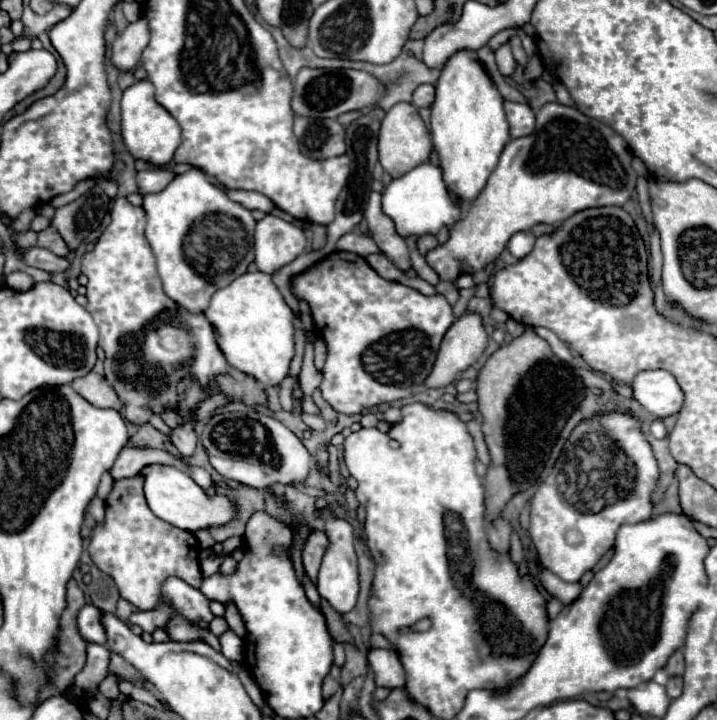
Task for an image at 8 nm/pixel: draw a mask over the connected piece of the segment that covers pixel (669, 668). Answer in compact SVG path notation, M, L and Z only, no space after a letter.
M682 650L672 654L672 658L668 660L664 670L668 672L668 676L682 676L684 674L684 656L682 656Z

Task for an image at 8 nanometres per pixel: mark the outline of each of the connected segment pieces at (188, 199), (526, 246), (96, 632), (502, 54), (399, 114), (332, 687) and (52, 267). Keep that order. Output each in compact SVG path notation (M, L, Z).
M192 168L178 174L162 192L144 196L144 210L148 216L146 238L156 256L156 268L164 284L164 292L188 312L204 312L212 294L232 280L242 276L254 262L254 226L252 212L238 202L232 202L218 186L214 186L200 170Z
M516 232L510 242L508 242L508 250L516 256L516 258L524 258L532 252L536 242L536 236L532 232Z
M86 604L78 614L78 626L80 634L88 638L88 642L106 644L106 630L102 626L102 610L94 604Z
M504 44L502 48L496 50L496 64L498 64L498 70L500 70L502 76L510 76L510 74L514 72L516 60L514 60L514 56L512 56L508 44Z
M400 102L396 106L392 106L386 112L386 118L382 122L380 128L380 142L378 142L378 152L380 152L380 164L382 168L392 176L392 178L400 178L406 172L410 172L412 168L424 164L430 160L430 152L432 152L432 140L430 140L430 132L426 130L418 110L408 104L408 102Z
M334 664L328 672L328 676L324 678L324 684L322 684L322 696L328 700L336 690L340 688L340 668Z
M40 246L24 250L24 262L34 266L34 268L42 268L42 270L46 270L50 274L62 272L62 270L68 268L68 260L66 258L60 258L60 256L52 254L46 248L40 248Z

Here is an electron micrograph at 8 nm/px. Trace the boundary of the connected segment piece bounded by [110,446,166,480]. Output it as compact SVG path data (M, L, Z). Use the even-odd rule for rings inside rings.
M124 446L110 472L112 472L114 480L130 478L130 476L136 476L146 464L166 464L166 452L152 450L152 448Z

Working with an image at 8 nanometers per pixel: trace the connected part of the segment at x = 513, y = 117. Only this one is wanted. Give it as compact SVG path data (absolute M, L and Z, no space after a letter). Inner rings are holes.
M504 102L504 110L506 110L506 120L510 126L510 136L512 138L520 138L520 136L528 136L534 130L534 110L530 108L530 104L522 102Z

